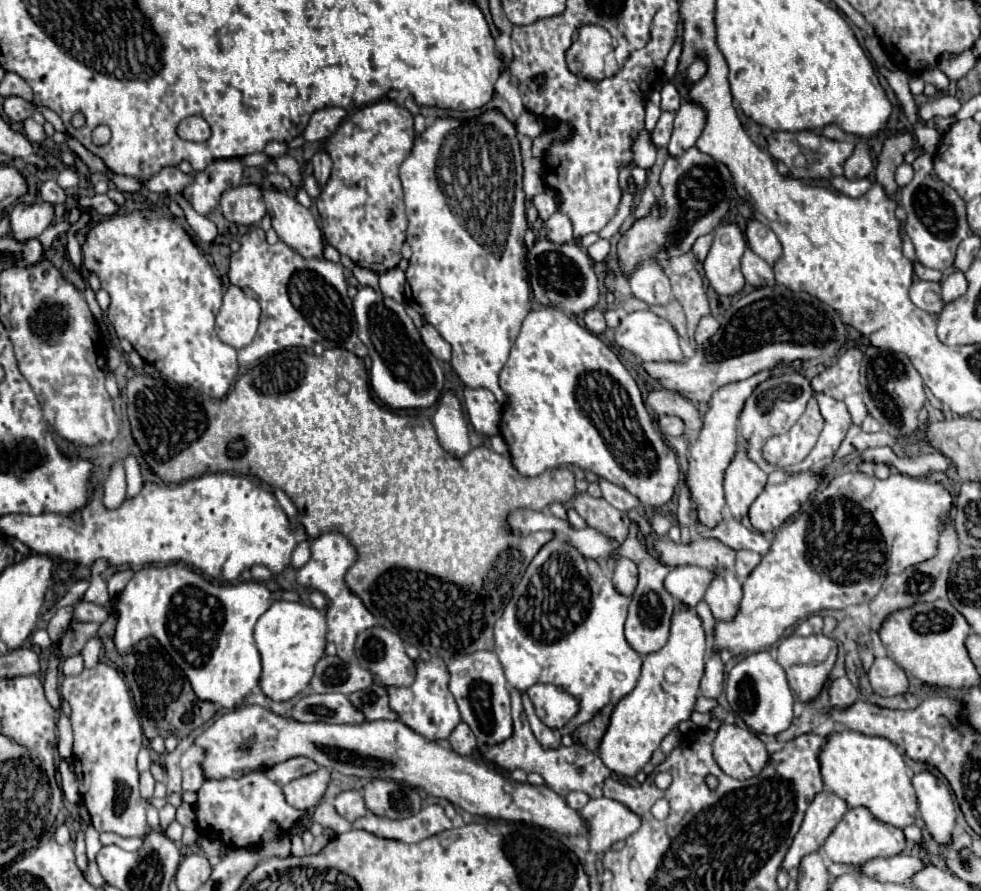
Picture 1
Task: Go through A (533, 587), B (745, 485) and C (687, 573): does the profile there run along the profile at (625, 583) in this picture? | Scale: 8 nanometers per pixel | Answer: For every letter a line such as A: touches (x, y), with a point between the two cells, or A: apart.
A: touches (616, 589)
B: apart
C: apart

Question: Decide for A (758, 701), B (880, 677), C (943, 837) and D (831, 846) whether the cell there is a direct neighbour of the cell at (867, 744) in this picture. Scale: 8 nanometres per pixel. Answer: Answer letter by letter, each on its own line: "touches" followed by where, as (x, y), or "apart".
A: apart
B: apart
C: touches (916, 798)
D: touches (875, 816)

